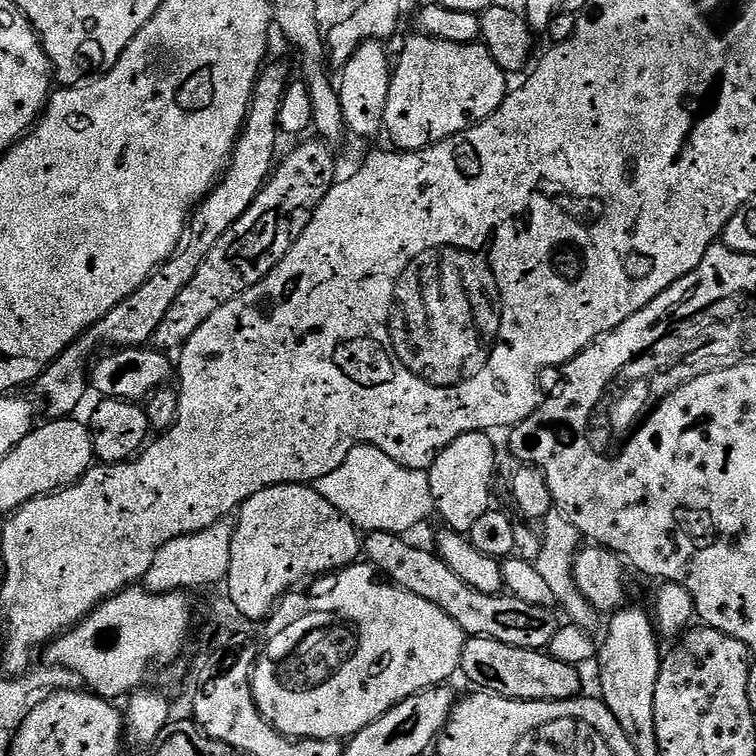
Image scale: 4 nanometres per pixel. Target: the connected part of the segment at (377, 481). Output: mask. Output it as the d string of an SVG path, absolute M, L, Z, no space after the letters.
M359 444L350 450L350 454L346 454L346 462L342 462L338 470L326 474L326 478L318 478L314 487L318 494L322 494L322 498L326 498L326 502L330 502L330 506L334 506L334 510L341 512L364 534L408 534L428 515L431 517L436 506L427 471L419 472L402 466L369 444Z

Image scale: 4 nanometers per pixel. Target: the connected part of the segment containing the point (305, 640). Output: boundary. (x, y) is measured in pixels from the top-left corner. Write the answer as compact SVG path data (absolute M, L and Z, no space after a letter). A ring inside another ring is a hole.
M357 562L349 564L348 567L340 569L341 578L334 588L330 588L324 596L324 612L320 616L308 616L308 620L300 620L300 624L292 624L288 632L280 632L280 636L267 638L266 643L259 649L258 655L254 660L252 669L252 697L262 713L271 724L284 736L289 738L299 738L301 740L339 740L347 741L349 738L356 736L363 728L370 726L382 714L386 714L394 706L401 704L406 698L414 694L423 692L426 688L434 688L448 682L452 675L460 672L460 659L464 649L465 634L462 626L454 622L434 602L426 602L426 598L418 598L418 594L410 594L406 590L397 588L391 582L379 582L375 584L372 581L374 569L367 562ZM272 652L292 652L288 660L280 660L280 664L272 664Z

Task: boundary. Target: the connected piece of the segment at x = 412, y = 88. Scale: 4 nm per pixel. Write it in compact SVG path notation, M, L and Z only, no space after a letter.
M415 34L404 44L400 57L394 60L386 98L383 131L392 139L391 147L401 152L421 152L431 144L442 142L454 134L473 128L478 122L490 118L510 91L509 77L494 62L490 50L482 42L459 44L436 40L433 36Z

